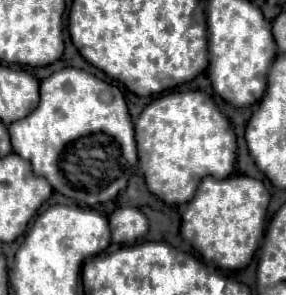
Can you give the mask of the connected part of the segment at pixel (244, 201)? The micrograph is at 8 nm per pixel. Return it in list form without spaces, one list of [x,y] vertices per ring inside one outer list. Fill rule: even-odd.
[[[233,174],[225,180],[207,176],[201,180],[195,198],[185,205],[181,221],[181,236],[199,252],[205,262],[223,270],[245,268],[265,231],[265,212],[269,192],[261,180]]]

